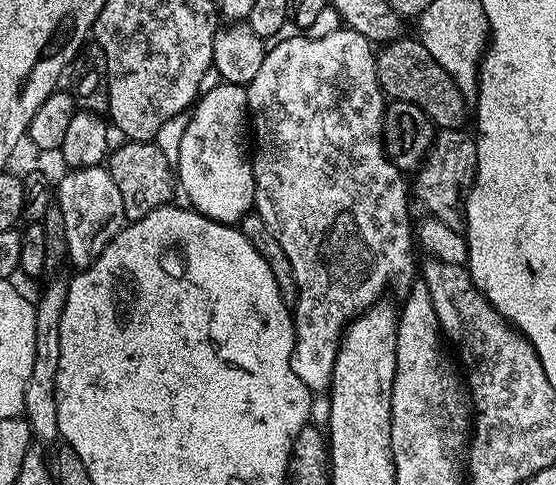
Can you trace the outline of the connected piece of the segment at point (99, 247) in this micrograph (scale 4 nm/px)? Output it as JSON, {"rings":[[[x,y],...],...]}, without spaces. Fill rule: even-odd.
{"rings":[[[103,165],[77,166],[67,172],[69,174],[55,187],[54,198],[62,208],[62,221],[66,224],[69,263],[82,271],[105,251],[118,231],[124,229],[126,219],[118,184],[114,184],[107,168]]]}

